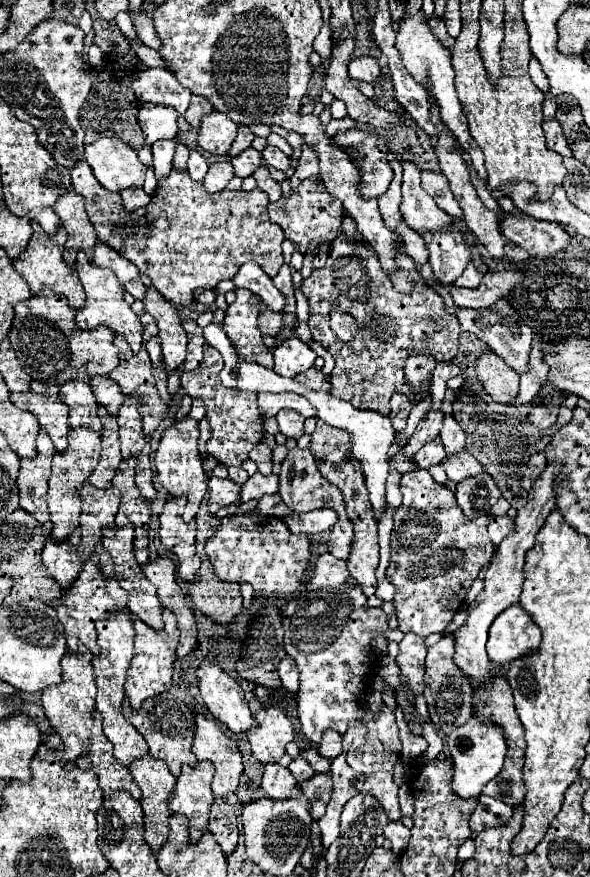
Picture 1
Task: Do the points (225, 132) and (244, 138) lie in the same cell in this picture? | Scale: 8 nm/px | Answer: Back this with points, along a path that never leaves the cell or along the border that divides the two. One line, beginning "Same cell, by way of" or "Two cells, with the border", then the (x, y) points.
Two cells, with the border (227, 155), (228, 151), (230, 150), (230, 147), (232, 146), (232, 143), (234, 142), (234, 139), (236, 138), (238, 125)

